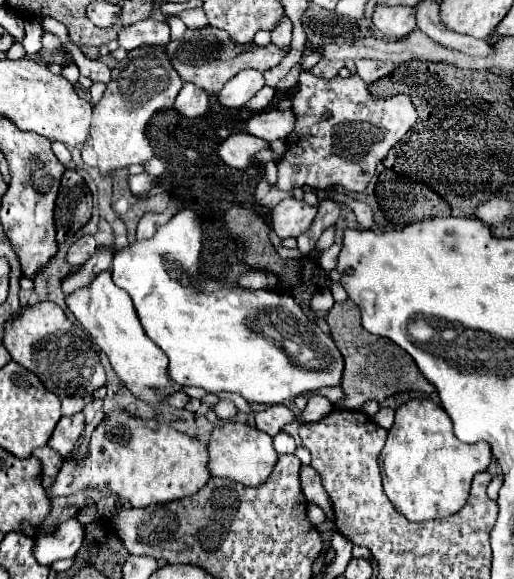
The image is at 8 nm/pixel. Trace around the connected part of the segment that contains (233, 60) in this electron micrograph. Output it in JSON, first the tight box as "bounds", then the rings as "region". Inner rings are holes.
{"bounds":[167,27,289,93],"region":[[[205,27],[199,31],[191,31],[187,29],[187,33],[183,35],[183,39],[179,39],[179,43],[183,47],[171,47],[167,45],[169,57],[173,59],[173,67],[175,71],[181,75],[183,81],[195,83],[197,87],[201,87],[207,93],[219,93],[223,89],[223,85],[235,77],[239,71],[243,69],[257,69],[257,71],[267,71],[271,67],[275,67],[287,53],[289,47],[285,47],[285,51],[281,51],[279,47],[267,45],[267,47],[257,47],[255,43],[247,43],[247,45],[237,45],[237,43],[229,43],[229,35],[225,35],[225,31],[215,29],[215,27]],[[249,47],[253,47],[255,51],[247,51]]]}

